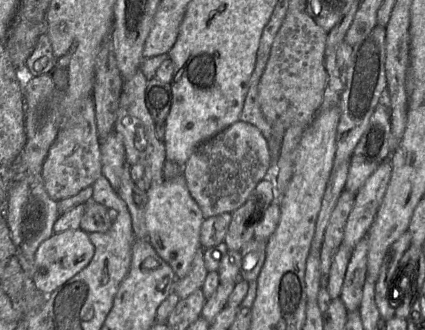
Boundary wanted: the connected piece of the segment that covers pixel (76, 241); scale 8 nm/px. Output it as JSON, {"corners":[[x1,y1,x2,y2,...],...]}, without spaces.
{"corners":[[66,230,54,233,43,241,35,254,34,283,41,293,51,294,74,275,85,268,94,256,94,245,89,239,89,233,81,230]]}

